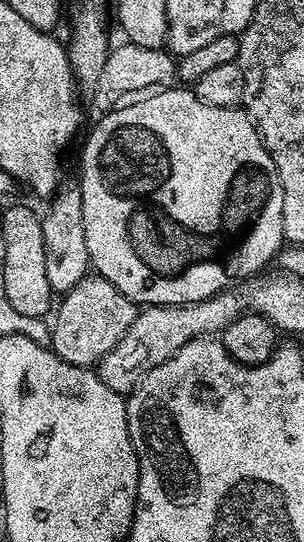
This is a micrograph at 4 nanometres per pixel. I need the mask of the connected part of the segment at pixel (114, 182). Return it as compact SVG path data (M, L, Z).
M173 88L166 92L158 92L158 96L150 96L150 100L142 100L138 104L130 104L121 110L109 110L103 115L104 118L92 131L88 134L88 139L84 142L84 167L80 170L80 178L78 177L78 185L82 192L82 220L86 224L86 248L88 249L88 261L91 269L100 277L110 280L110 284L114 284L114 288L118 288L118 292L122 292L122 296L126 296L131 302L145 306L185 306L191 302L201 302L207 298L212 298L215 294L224 292L233 285L232 281L240 282L243 278L248 278L251 274L256 274L268 261L275 259L279 255L282 247L285 245L284 233L282 232L282 184L278 180L278 172L274 168L274 160L270 156L270 152L266 152L266 148L260 139L260 133L256 131L256 125L252 123L251 118L243 109L227 106L226 108L214 108L210 104L202 104L202 100L198 100L198 96L188 88Z

